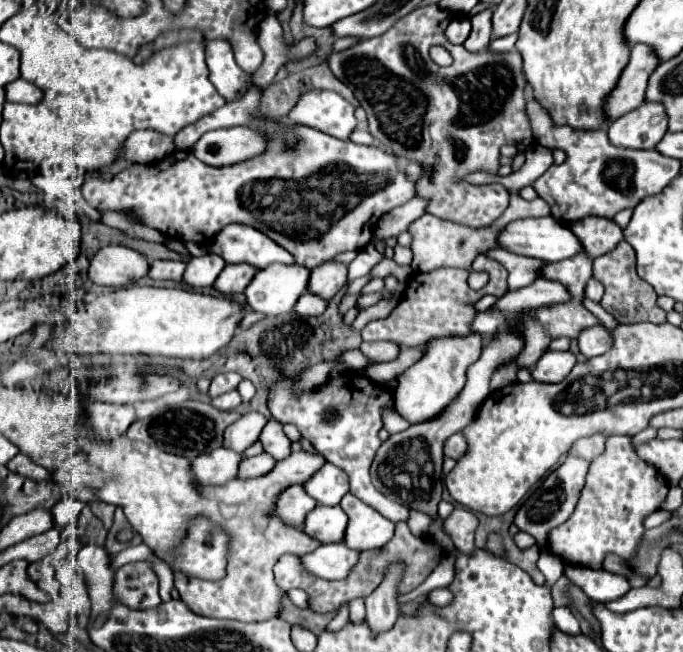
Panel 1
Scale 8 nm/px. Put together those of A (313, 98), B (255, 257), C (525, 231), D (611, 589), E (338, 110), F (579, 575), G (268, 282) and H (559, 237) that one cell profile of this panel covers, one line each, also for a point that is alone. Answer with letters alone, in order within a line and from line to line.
A E
B
C H
D F
G

